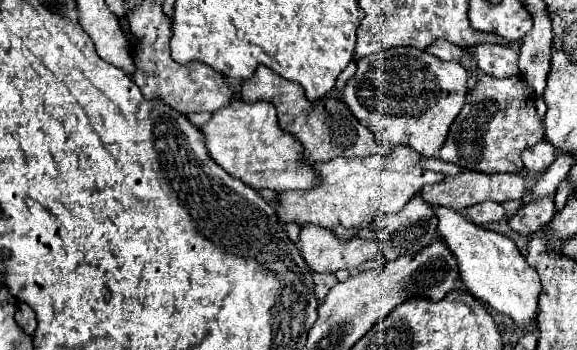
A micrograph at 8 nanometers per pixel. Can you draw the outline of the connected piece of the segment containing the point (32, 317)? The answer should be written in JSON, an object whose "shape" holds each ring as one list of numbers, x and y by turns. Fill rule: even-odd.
{"shape":[[20,304,18,306,18,314,16,314,16,322,22,326,22,328,26,328,26,332,36,332,36,326,38,326,38,322,36,322,36,314,34,314,34,310,28,306,28,304]]}

